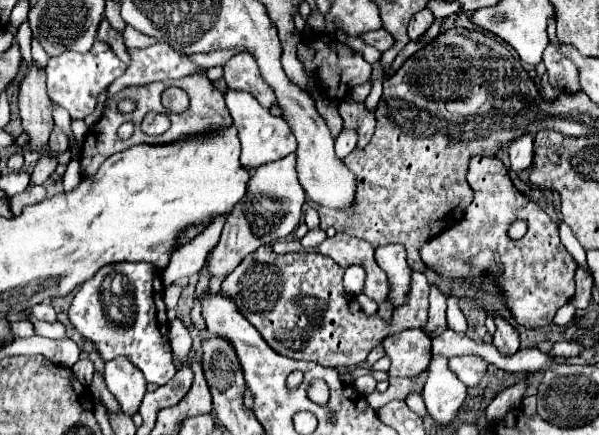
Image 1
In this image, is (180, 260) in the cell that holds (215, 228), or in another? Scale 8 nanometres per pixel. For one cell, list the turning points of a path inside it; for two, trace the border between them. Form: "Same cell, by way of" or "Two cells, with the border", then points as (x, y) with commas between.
Same cell, by way of (199, 247)

